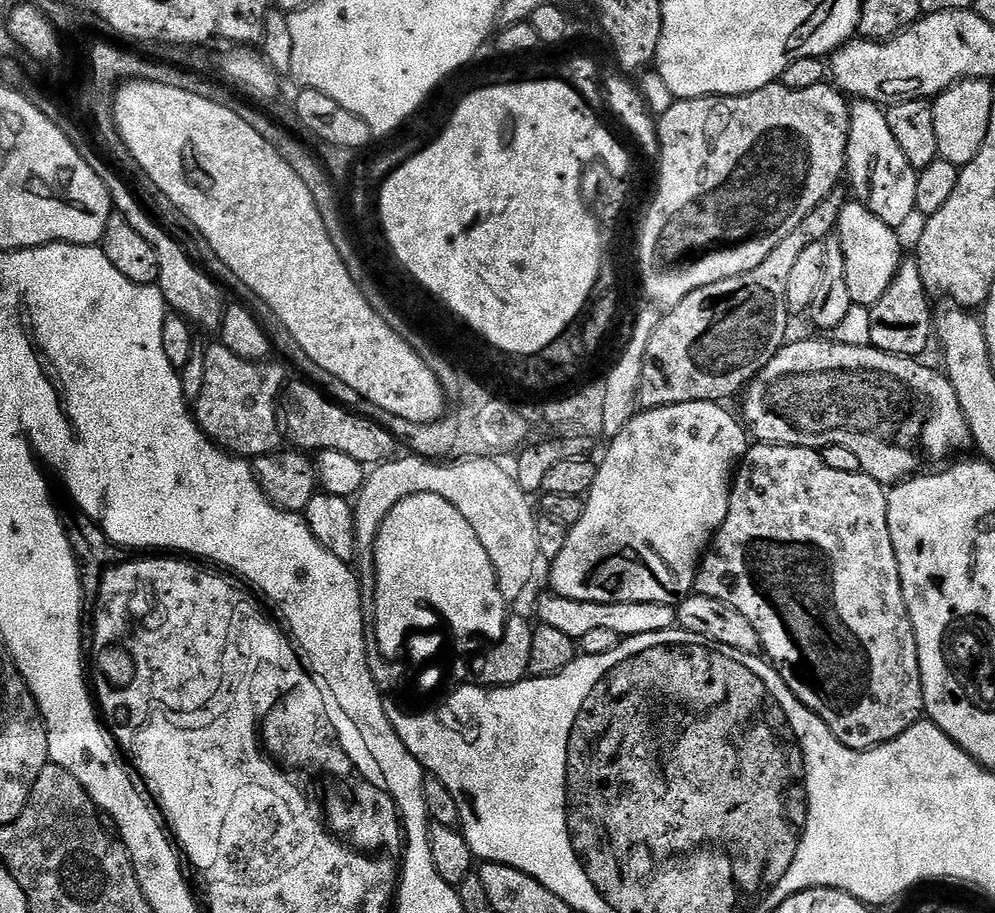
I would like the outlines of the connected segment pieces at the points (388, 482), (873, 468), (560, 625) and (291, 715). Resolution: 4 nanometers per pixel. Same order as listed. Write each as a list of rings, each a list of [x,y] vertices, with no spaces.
[[[404,454],[393,458],[384,464],[377,464],[365,475],[364,484],[354,500],[356,514],[356,546],[358,549],[358,579],[365,589],[372,590],[376,586],[376,539],[382,530],[382,522],[390,514],[390,510],[398,502],[410,498],[414,494],[438,494],[450,502],[474,526],[474,534],[478,534],[478,542],[486,546],[486,554],[490,554],[490,562],[496,571],[496,581],[500,587],[502,598],[506,602],[516,600],[528,588],[532,575],[536,572],[536,560],[541,559],[538,550],[537,513],[534,504],[530,501],[529,493],[522,491],[518,486],[515,475],[496,465],[495,459],[467,459],[455,462],[437,462],[425,460],[423,456]]]
[[[831,338],[794,340],[785,343],[743,393],[742,420],[757,441],[817,450],[831,444],[846,447],[858,458],[860,471],[885,486],[895,486],[917,475],[927,460],[947,461],[951,452],[960,452],[972,444],[966,414],[943,371],[935,372],[920,364],[924,362],[919,359],[886,354],[871,346],[846,346]]]
[[[547,594],[536,604],[537,621],[546,626],[570,634],[570,638],[579,642],[582,634],[593,630],[614,630],[622,638],[638,634],[658,634],[671,632],[677,627],[676,608],[662,602],[578,602],[555,594]]]
[[[305,679],[295,690],[267,709],[262,721],[263,747],[273,760],[289,769],[317,768],[336,780],[353,779],[348,784],[349,796],[345,800],[329,802],[327,827],[345,844],[365,854],[399,853],[402,848],[402,825],[396,810],[396,799],[379,783],[371,784],[356,776],[354,746],[360,744],[362,734],[343,724],[341,717],[344,711],[337,704],[334,693],[325,684]]]

